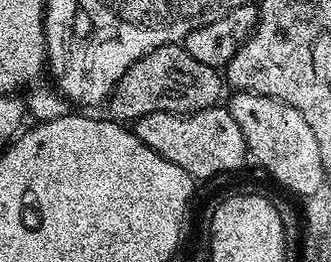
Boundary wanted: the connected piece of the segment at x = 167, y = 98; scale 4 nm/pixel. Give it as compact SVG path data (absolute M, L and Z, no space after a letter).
M171 43L154 49L126 69L107 100L107 114L116 121L135 121L150 113L163 111L175 115L193 115L196 111L205 111L221 102L220 83L222 87L222 75L217 68L194 61L184 46Z

